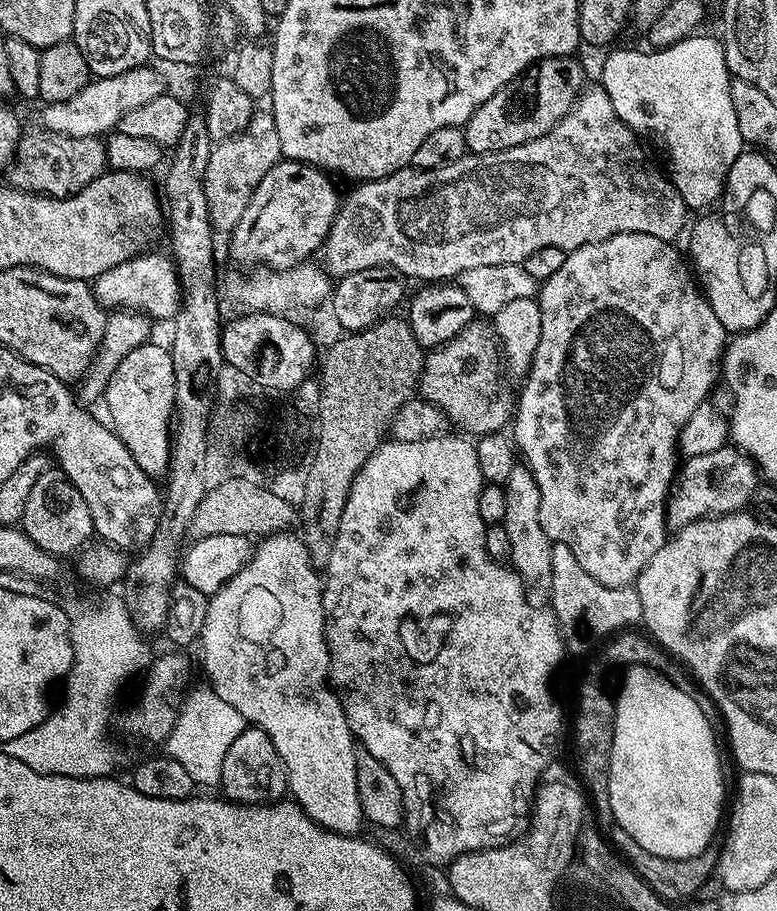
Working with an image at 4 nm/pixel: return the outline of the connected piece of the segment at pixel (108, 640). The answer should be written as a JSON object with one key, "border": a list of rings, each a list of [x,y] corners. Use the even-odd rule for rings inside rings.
{"border":[[[123,595],[100,596],[97,600],[68,600],[63,601],[62,607],[68,615],[68,638],[72,642],[72,669],[68,671],[62,684],[64,697],[57,708],[55,705],[49,711],[41,724],[34,726],[34,730],[26,730],[26,734],[10,738],[3,744],[2,750],[10,758],[18,758],[18,762],[30,766],[30,770],[38,774],[74,778],[112,776],[115,773],[116,759],[120,756],[111,734],[108,733],[108,723],[112,720],[112,703],[115,702],[120,687],[131,676],[139,677],[152,665],[154,651],[152,652],[151,646],[148,645],[151,643],[134,626],[124,605]]]}

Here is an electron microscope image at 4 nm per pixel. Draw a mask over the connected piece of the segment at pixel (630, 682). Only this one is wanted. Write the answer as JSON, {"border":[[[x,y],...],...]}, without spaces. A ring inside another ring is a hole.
{"border":[[[634,664],[625,672],[628,673],[620,684],[620,693],[617,691],[614,696],[612,761],[608,771],[612,816],[642,850],[658,858],[689,860],[705,855],[726,812],[724,772],[720,769],[716,732],[699,702],[678,685],[671,684],[663,671],[647,664]]]}

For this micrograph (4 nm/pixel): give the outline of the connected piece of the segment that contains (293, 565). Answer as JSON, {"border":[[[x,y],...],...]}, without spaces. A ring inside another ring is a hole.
{"border":[[[276,530],[271,534],[263,537],[259,541],[260,544],[251,551],[250,559],[246,561],[246,563],[242,566],[242,570],[238,570],[236,574],[232,578],[230,578],[230,582],[226,582],[219,588],[216,592],[211,593],[208,609],[206,610],[206,622],[202,626],[202,634],[200,635],[198,644],[199,647],[204,647],[204,672],[208,675],[207,683],[211,686],[211,688],[218,694],[218,698],[223,698],[229,706],[234,706],[234,710],[238,710],[238,714],[242,714],[242,718],[244,719],[245,725],[261,728],[266,734],[269,735],[270,742],[274,744],[274,748],[277,751],[278,758],[281,759],[282,766],[284,767],[285,778],[287,780],[287,791],[290,793],[291,799],[294,801],[297,806],[304,811],[317,824],[318,826],[322,826],[326,830],[330,830],[331,832],[337,832],[338,834],[342,834],[343,836],[355,836],[357,833],[361,831],[360,827],[365,827],[366,821],[364,815],[362,814],[362,806],[358,802],[358,792],[357,792],[357,782],[356,782],[356,754],[358,751],[357,741],[354,739],[352,731],[350,730],[350,726],[346,722],[346,716],[344,711],[340,706],[340,700],[337,699],[336,693],[332,691],[332,686],[330,683],[330,677],[328,674],[328,647],[327,641],[324,639],[324,589],[322,587],[322,576],[317,569],[312,567],[312,559],[310,558],[310,554],[306,550],[306,546],[304,545],[304,541],[300,539],[299,535],[293,534],[288,530]]]}

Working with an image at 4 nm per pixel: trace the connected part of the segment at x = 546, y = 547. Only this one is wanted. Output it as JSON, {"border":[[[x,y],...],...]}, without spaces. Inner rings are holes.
{"border":[[[513,463],[510,476],[503,484],[506,494],[506,518],[503,526],[506,535],[510,537],[510,561],[511,567],[523,578],[525,585],[540,584],[551,581],[550,574],[550,554],[552,553],[553,542],[542,530],[540,519],[538,518],[538,482],[534,482],[534,474],[523,463]]]}

